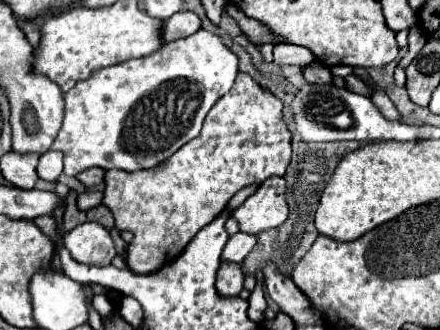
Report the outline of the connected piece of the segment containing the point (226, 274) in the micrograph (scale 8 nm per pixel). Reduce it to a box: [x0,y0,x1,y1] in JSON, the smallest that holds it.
[216,263,244,295]

